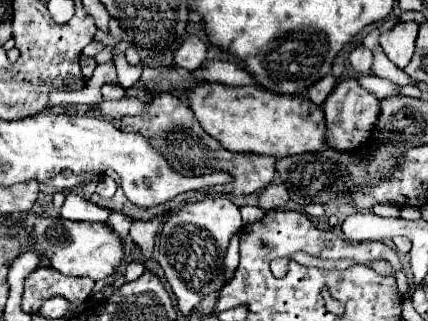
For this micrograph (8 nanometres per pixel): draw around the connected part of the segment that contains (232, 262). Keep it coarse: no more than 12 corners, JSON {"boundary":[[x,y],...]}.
{"boundary":[[234,235],[226,251],[226,273],[228,279],[238,267],[238,239]]}

